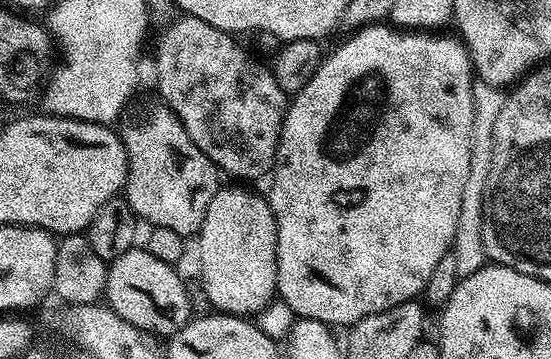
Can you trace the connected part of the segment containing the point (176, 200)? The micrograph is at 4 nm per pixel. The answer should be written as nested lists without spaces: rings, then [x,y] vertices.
[[[155,101],[155,103],[148,104],[147,107],[138,107],[134,112],[132,111],[121,120],[123,123],[122,127],[120,126],[122,144],[128,157],[128,173],[124,188],[126,203],[133,209],[139,220],[145,221],[147,219],[147,224],[150,227],[172,229],[172,233],[180,233],[183,237],[197,236],[209,202],[212,201],[220,188],[218,168],[196,146],[192,137],[188,137],[184,125],[180,125],[180,121],[176,117],[176,113],[172,113],[172,109],[165,103]]]

